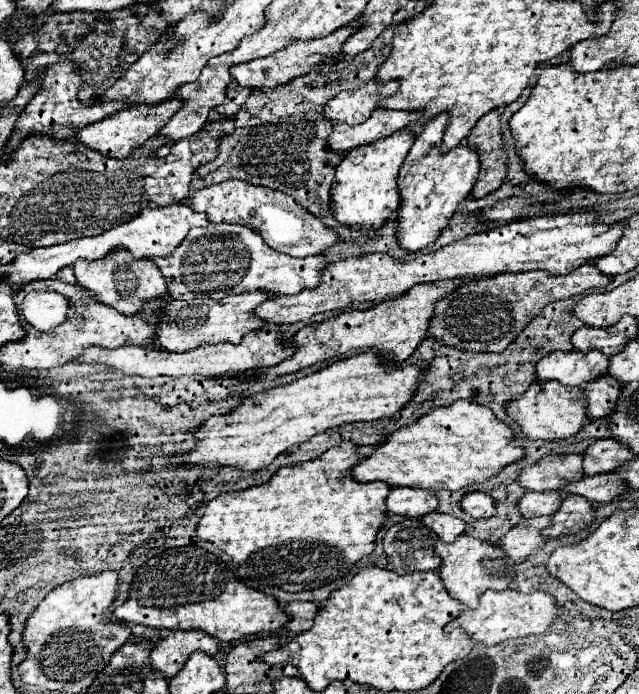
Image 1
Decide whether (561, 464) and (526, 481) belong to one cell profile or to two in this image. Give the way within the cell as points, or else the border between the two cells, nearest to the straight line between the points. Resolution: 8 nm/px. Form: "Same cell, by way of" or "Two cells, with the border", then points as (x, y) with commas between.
Same cell, by way of (544, 472)

